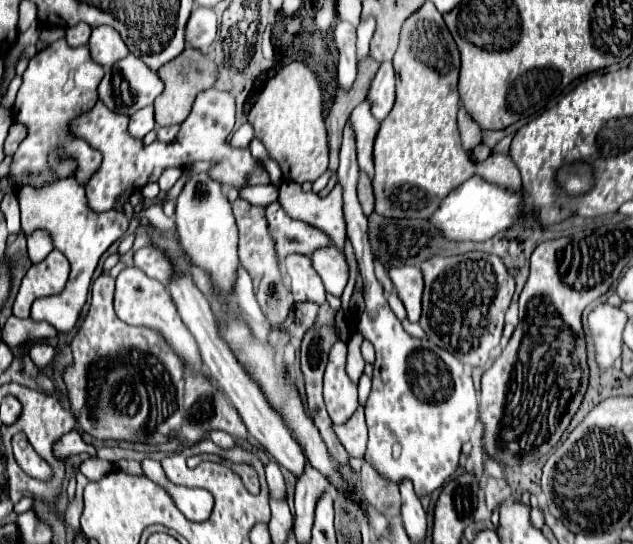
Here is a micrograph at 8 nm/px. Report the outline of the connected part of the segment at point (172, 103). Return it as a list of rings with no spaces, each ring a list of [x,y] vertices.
[[[186,47],[184,53],[180,53],[180,57],[168,61],[168,65],[162,65],[158,69],[158,77],[164,81],[164,93],[160,97],[156,97],[154,101],[154,113],[156,113],[156,125],[158,127],[168,127],[168,125],[180,125],[194,103],[194,97],[212,87],[216,81],[216,65],[214,61],[210,61],[206,55],[202,55],[198,49]]]

